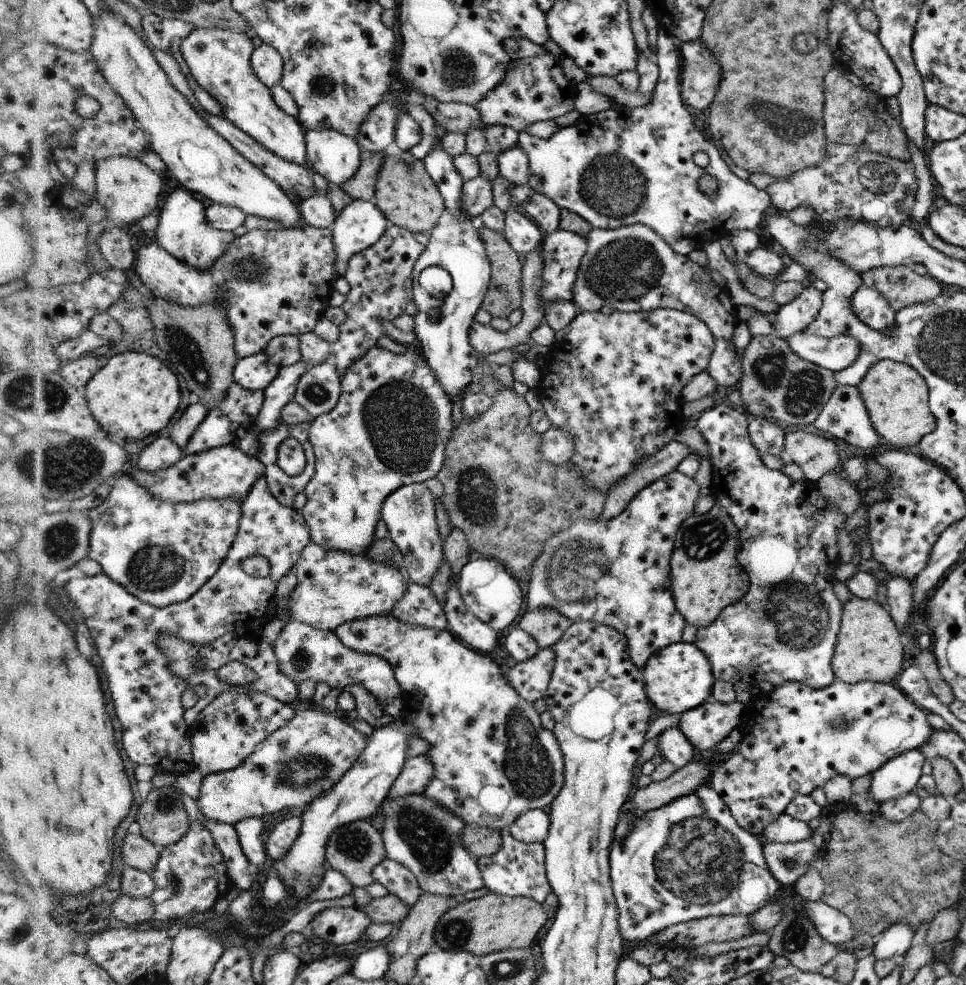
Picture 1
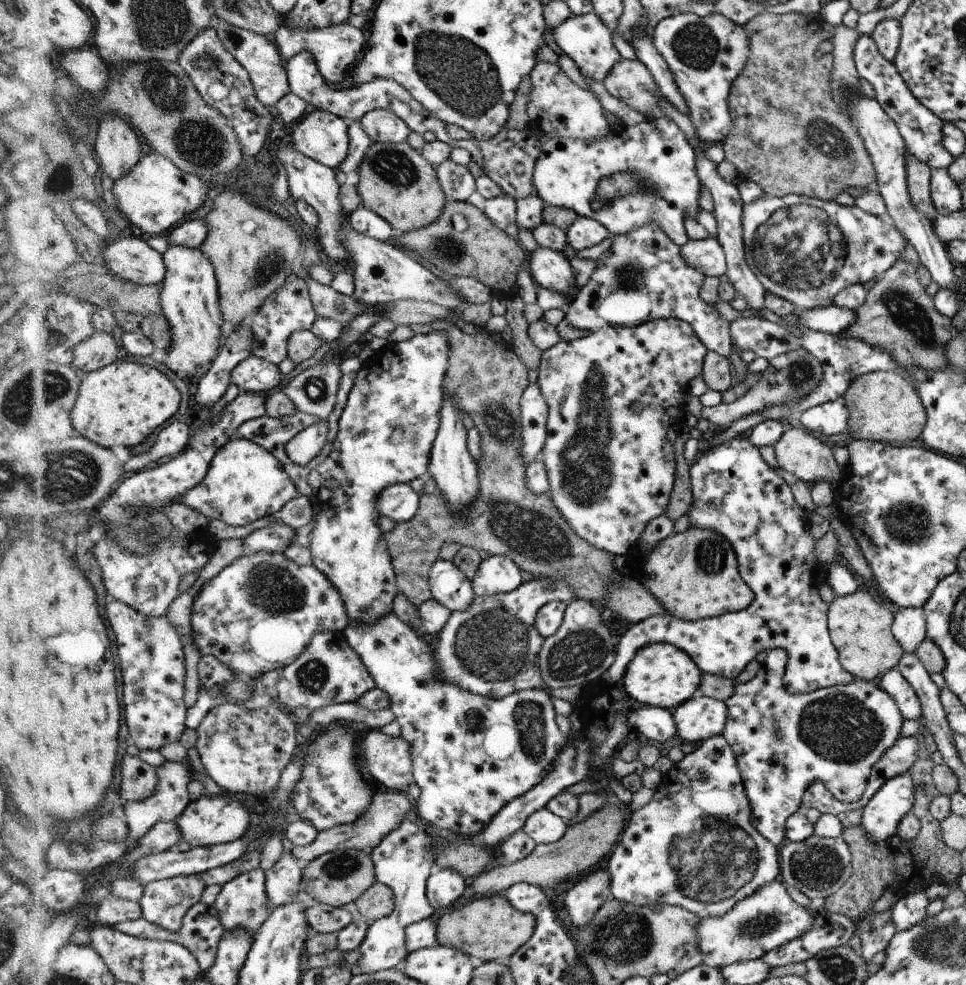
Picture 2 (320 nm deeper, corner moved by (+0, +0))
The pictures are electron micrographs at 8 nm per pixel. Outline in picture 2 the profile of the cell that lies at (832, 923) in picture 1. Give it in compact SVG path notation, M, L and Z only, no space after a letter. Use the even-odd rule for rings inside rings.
M776 879L742 900L728 914L700 920L696 932L704 964L718 969L728 964L763 959L766 952L785 947L792 940L804 936L816 922L808 909L792 900L784 882Z

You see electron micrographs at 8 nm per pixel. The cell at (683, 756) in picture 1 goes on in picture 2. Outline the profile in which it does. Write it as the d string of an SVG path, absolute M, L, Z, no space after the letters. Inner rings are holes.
M636 705L630 712L630 728L654 742L666 743L677 735L676 718L670 709Z

